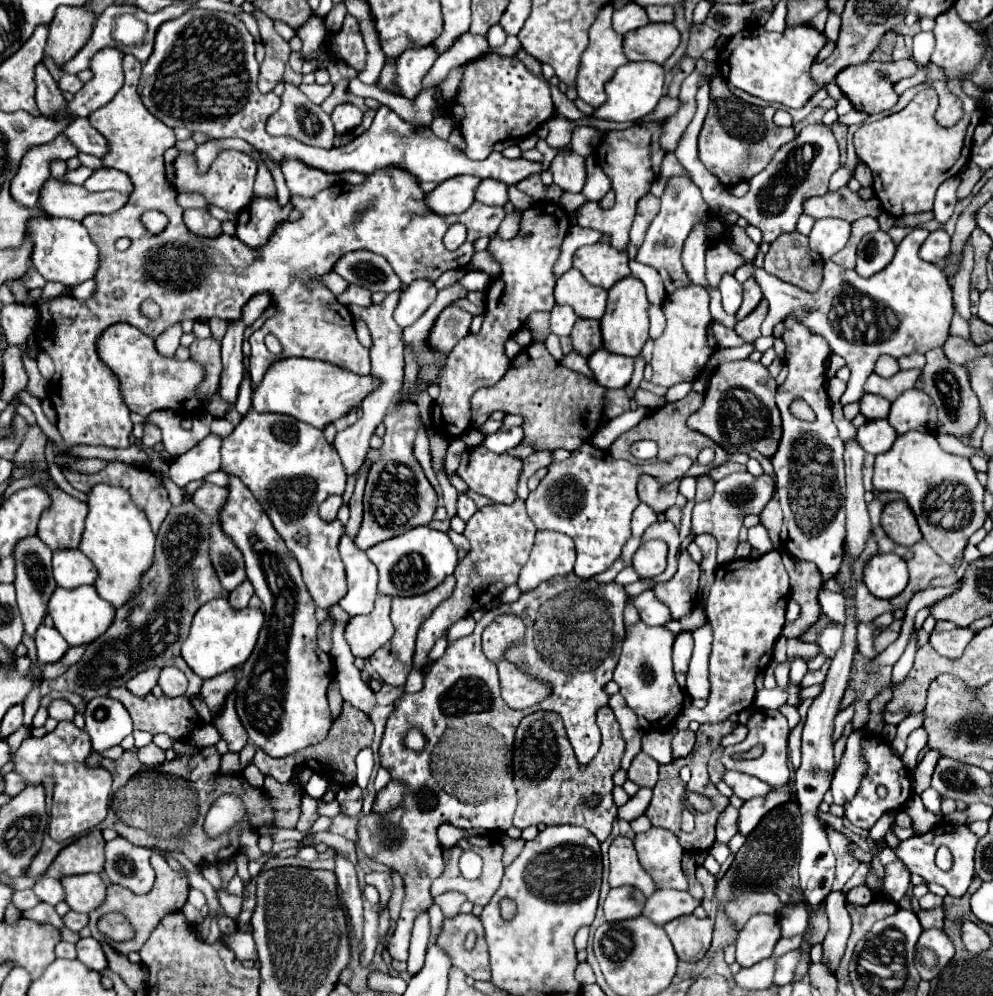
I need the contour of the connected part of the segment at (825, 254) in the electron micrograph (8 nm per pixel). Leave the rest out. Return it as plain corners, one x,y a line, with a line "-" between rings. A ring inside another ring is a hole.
820,219
810,233
810,249
824,261
836,255
850,237
850,223
844,219

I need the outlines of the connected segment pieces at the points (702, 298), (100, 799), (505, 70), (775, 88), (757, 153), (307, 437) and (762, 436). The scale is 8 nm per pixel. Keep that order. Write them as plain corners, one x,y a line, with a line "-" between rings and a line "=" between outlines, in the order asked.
690,285
686,289
678,289
666,297
662,303
662,311
666,315
666,331
660,339
654,341
654,357
652,357
652,383
660,387
672,387
682,381
694,381
706,361
716,351
716,339
712,335
712,315
708,309
708,291
698,285
=
62,721
56,731
48,733
42,739
26,737
20,749
14,753
12,761
16,765
16,773
24,775
30,785
40,785
44,777
54,777
54,801
52,801
52,817
50,817
50,837
54,841
68,841
98,823
102,823
108,815
110,795
112,795
112,775
104,769
90,769
84,759
90,755
92,745
88,733
78,729
74,723
=
484,55
466,63
460,89
458,101
466,109
466,119
460,123
460,131
466,139
464,153
472,161
486,159
496,141
518,141
534,133
556,113
548,83
534,75
518,57
=
750,23
724,43
724,47
718,51
716,65
728,83
754,97
768,103
778,101
786,107
804,107
816,93
810,79
810,67
824,43
826,35
814,29
810,23
786,27
782,33
770,33
762,25
=
722,77
710,83
710,109
698,137
698,157
726,187
752,179
774,157
776,149
796,137
792,127
774,125
774,107
756,107
734,97
=
250,411
222,441
220,453
220,469
238,477
264,505
274,529
298,559
312,599
328,613
348,591
344,563
338,553
344,527
340,521
324,523
318,517
318,505
330,495
342,495
346,487
344,467
336,449
324,439
320,429
290,415
=
750,359
722,363
710,379
704,405
690,415
688,427
716,441
726,453
750,453
756,449
770,459
776,453
782,431
780,411
774,403
776,389
776,379
760,363

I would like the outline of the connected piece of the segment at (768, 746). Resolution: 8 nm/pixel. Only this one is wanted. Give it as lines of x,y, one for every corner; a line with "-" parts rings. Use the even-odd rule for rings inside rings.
756,711
752,713
752,717
748,719
746,727
750,729
744,741
739,744
728,746
722,753
722,765
726,769
738,769
744,773
750,773
758,779
762,779
764,783
772,785
772,787
780,787
786,785
790,779
790,771
788,771
788,757
786,757
786,737
788,737
788,723
786,717
780,711
-
756,744
764,745
764,755
758,759
742,759
742,761
734,761
732,753
741,753
749,751

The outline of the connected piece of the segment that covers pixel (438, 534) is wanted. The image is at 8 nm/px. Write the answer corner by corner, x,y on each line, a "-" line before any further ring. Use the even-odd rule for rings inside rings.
428,525
410,529
400,537
392,537
384,543
378,543
376,547
370,547
366,555
378,567
380,573
378,591
390,597
396,595
410,597
410,595
428,593
434,587
438,587
448,575
452,575
458,563
456,547
448,539
448,533
430,529

